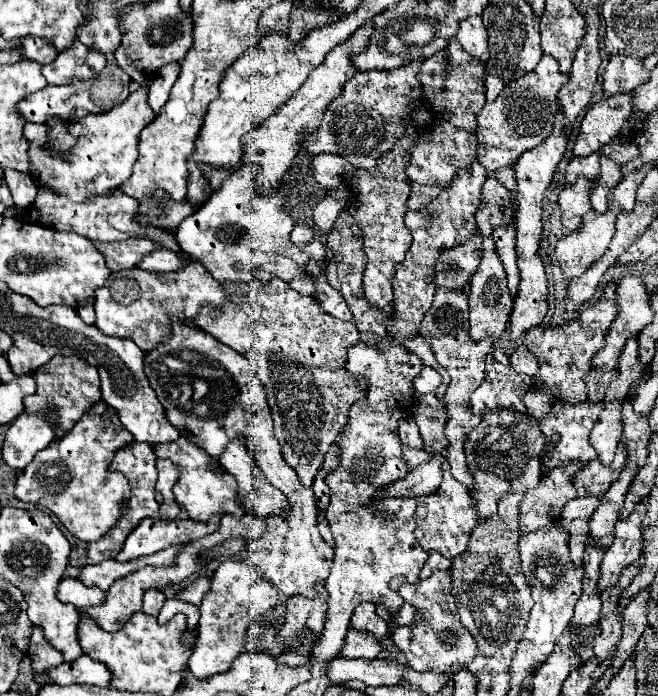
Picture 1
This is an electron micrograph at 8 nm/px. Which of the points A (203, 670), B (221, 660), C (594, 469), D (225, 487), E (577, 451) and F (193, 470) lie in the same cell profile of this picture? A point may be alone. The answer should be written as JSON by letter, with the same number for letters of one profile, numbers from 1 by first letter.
{"A":1,"B":1,"C":2,"D":3,"E":4,"F":3}

